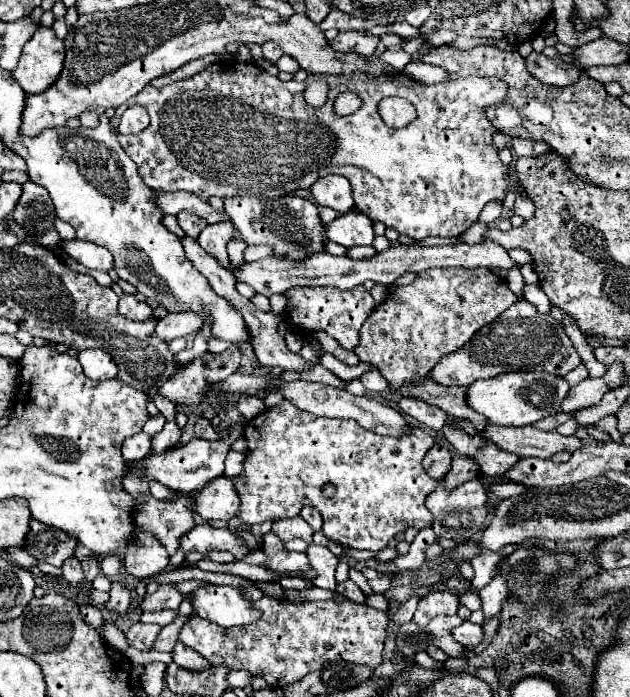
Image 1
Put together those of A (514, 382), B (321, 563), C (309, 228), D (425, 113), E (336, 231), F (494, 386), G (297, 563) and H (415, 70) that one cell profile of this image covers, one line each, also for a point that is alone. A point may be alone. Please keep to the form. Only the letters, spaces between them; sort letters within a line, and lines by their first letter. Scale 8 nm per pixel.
A F
B
C
D
E
G
H

